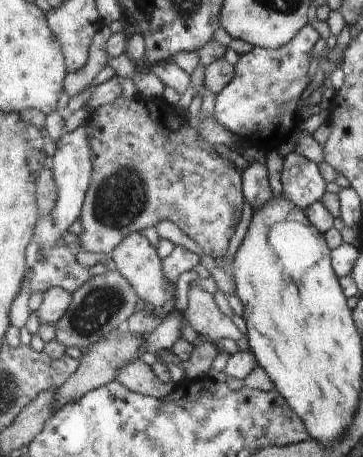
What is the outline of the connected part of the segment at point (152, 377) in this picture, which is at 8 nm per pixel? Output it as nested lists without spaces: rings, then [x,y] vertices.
[[[140,358],[125,364],[117,372],[116,381],[135,393],[150,397],[164,397],[175,387],[174,382],[163,383],[154,369]]]

